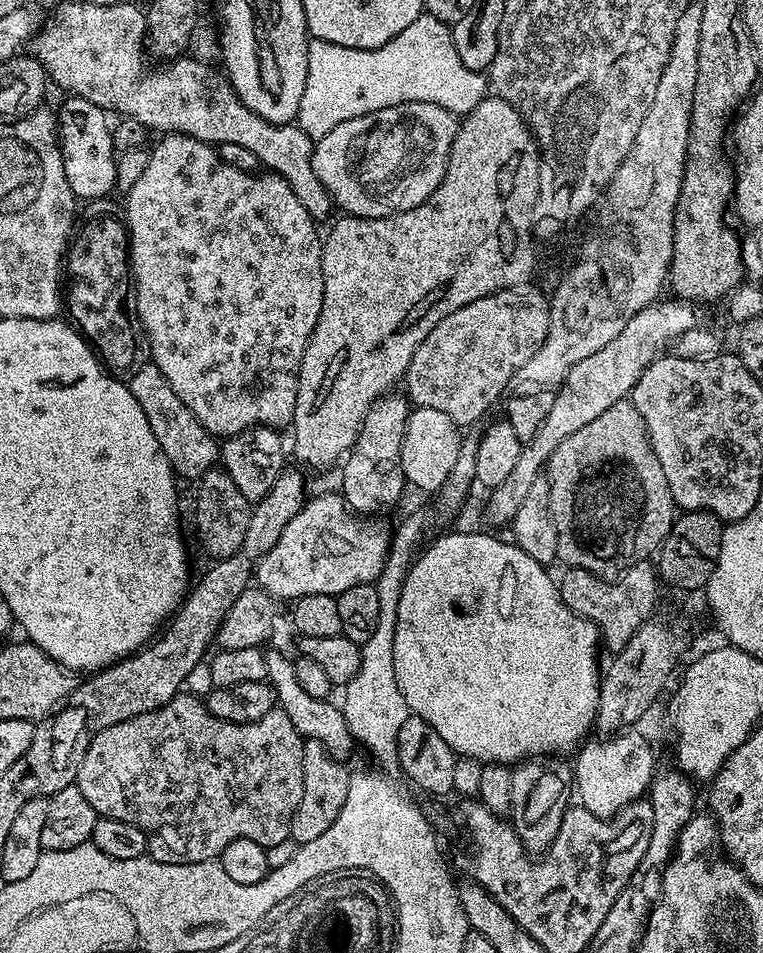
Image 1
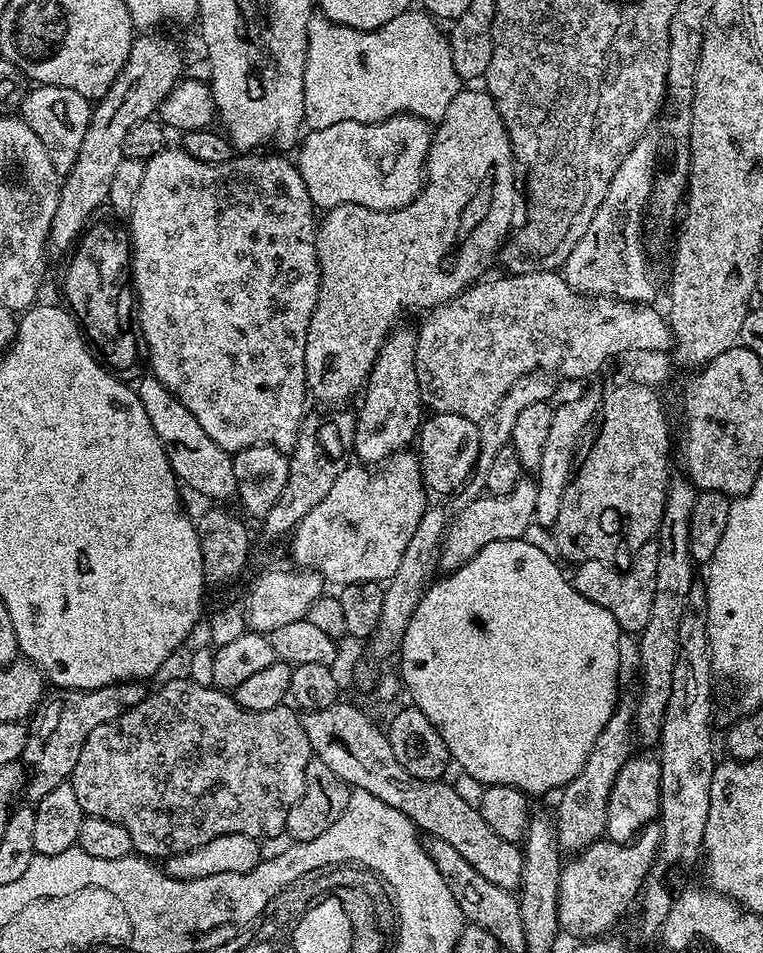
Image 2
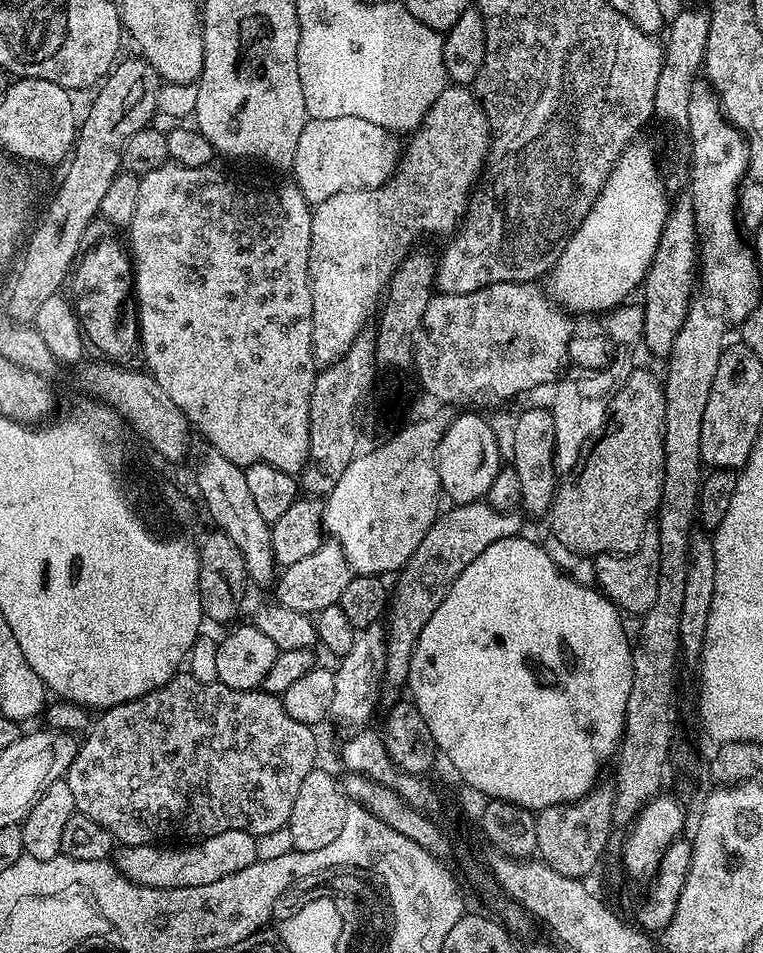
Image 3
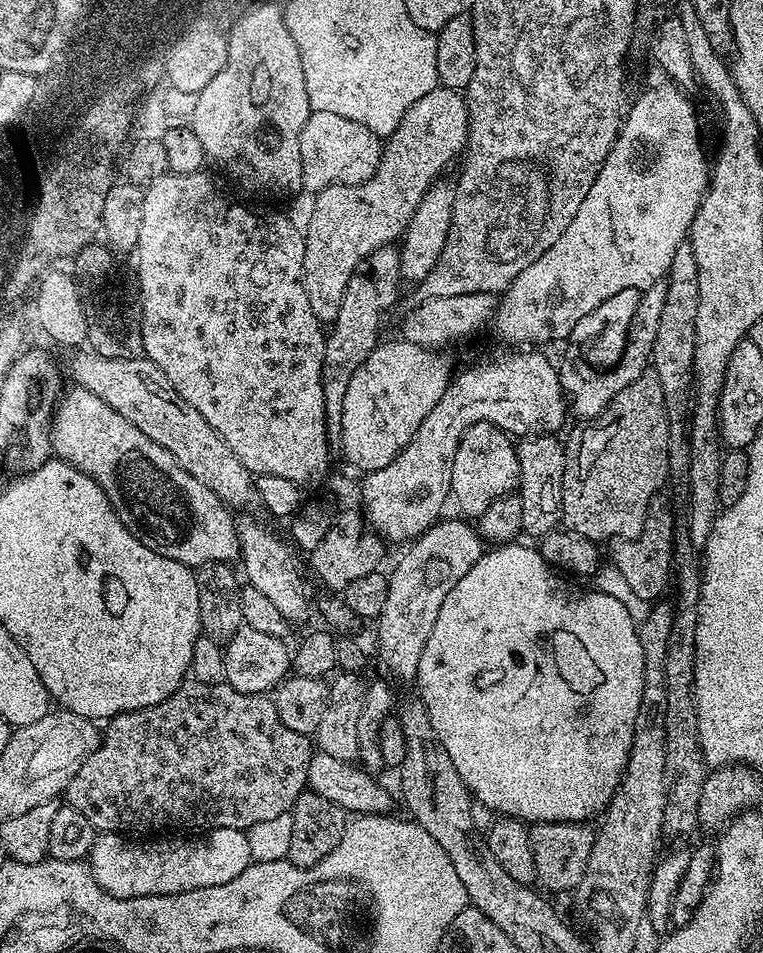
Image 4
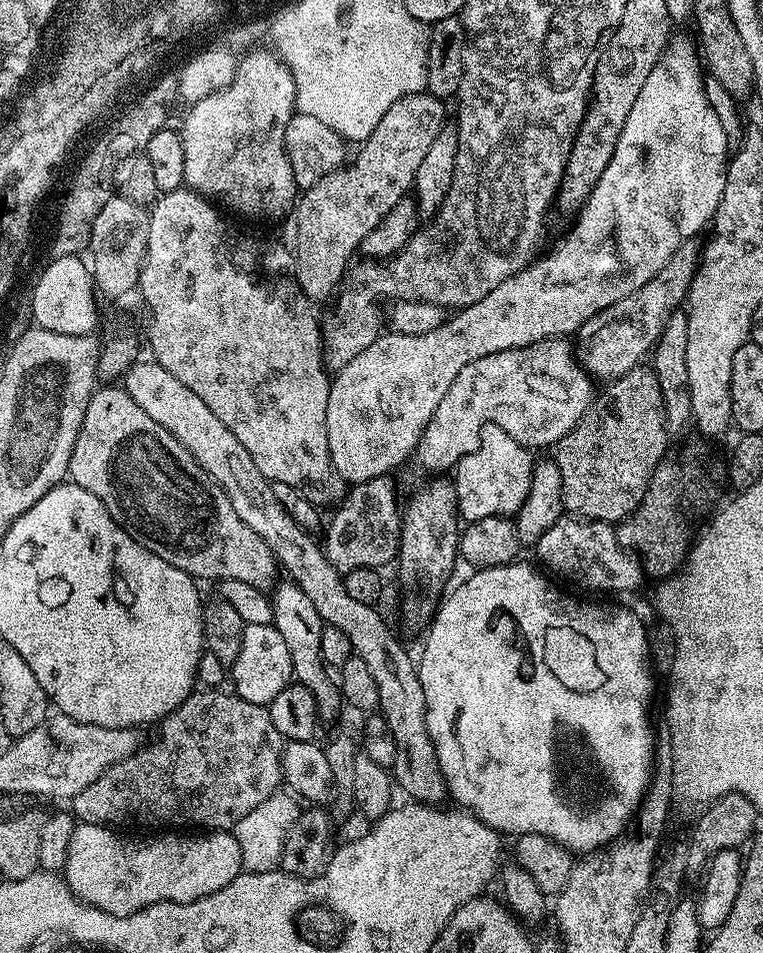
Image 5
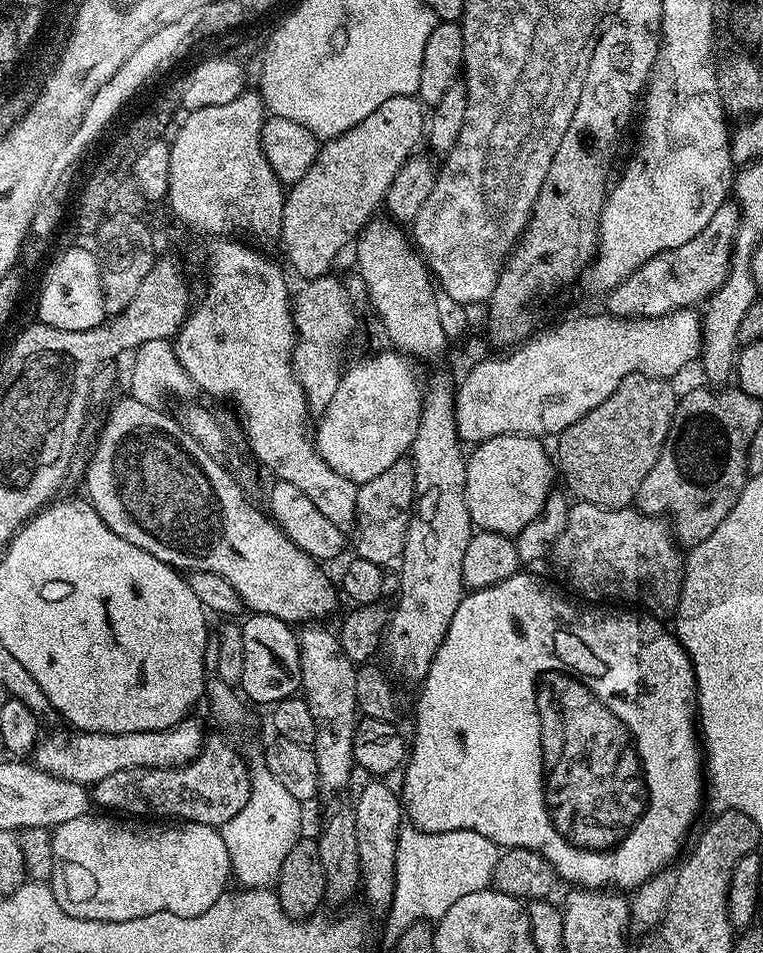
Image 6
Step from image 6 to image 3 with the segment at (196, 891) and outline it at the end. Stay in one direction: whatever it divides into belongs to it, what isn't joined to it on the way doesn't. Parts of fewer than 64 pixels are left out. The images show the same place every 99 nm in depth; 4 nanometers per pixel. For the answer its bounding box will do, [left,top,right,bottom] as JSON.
[114,830,257,888]

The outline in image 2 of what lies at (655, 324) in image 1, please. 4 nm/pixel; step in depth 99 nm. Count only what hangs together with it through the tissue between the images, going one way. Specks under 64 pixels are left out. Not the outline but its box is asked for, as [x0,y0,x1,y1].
[438,478,538,574]

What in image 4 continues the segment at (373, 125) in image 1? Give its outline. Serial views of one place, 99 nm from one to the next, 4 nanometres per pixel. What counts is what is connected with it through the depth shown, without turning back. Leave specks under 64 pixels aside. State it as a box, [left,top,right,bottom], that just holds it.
[298,110,381,194]

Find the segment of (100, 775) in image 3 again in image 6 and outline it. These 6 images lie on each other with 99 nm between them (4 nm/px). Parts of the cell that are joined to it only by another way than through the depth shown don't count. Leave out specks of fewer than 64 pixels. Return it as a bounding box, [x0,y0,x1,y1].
[90,736,252,826]

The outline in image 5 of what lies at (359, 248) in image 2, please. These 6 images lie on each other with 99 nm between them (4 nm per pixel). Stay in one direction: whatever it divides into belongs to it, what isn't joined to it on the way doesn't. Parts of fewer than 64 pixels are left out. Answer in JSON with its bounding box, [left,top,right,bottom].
[294,90,445,302]

